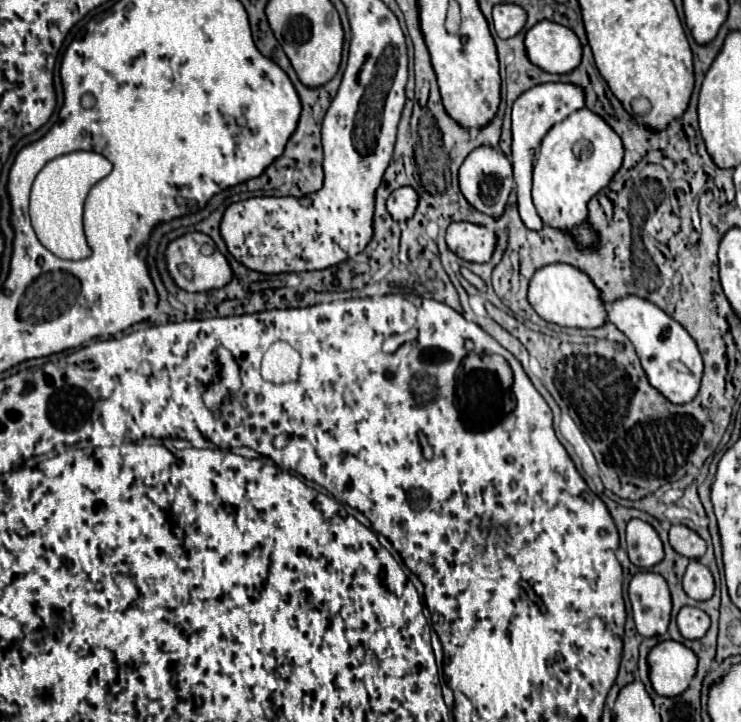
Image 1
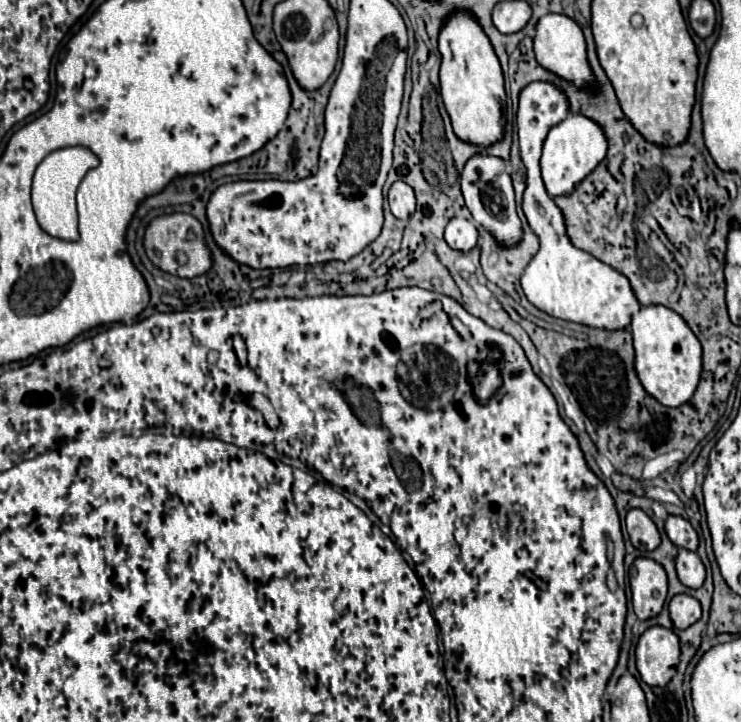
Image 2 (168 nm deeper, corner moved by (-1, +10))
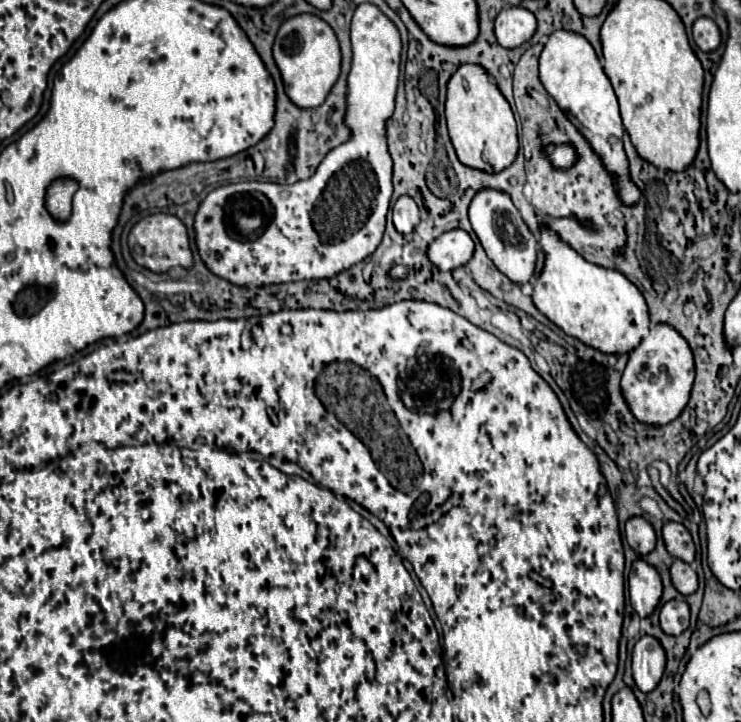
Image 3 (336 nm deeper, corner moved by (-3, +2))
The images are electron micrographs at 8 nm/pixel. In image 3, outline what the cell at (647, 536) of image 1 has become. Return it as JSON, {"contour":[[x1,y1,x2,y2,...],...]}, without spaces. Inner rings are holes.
{"contour":[[631,517,625,525,625,537,627,543,631,545,631,549,635,553,649,555,655,549,655,531,651,527,649,521,645,521,643,517]]}

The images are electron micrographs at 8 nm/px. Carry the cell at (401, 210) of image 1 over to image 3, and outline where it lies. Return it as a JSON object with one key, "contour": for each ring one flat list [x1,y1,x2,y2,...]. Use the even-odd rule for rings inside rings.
{"contour":[[407,195,399,197,393,205,393,223,399,233,411,233,413,227,419,223,419,207]]}

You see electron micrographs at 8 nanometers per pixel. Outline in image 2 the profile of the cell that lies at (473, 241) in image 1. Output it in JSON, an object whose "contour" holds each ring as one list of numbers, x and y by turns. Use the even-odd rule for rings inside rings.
{"contour":[[453,217,445,227,445,241,455,251,471,251,477,245,477,227,461,217]]}

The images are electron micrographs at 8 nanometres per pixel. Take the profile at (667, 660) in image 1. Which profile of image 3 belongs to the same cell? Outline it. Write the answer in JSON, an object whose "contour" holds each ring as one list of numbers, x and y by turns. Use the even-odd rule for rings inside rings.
{"contour":[[645,635,635,643,631,663,633,663,633,679,637,687,643,693,651,693,663,677,667,665,667,653,659,643,659,639]]}

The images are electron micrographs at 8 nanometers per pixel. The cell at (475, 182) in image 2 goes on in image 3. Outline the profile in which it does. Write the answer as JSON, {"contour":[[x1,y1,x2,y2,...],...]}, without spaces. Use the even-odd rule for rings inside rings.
{"contour":[[479,189,469,205,469,221,473,225,475,235,479,237,487,257,495,263,495,267,505,273,511,281,519,285,527,285,537,259,537,239,521,219,517,207,513,205,509,193,499,189]]}

